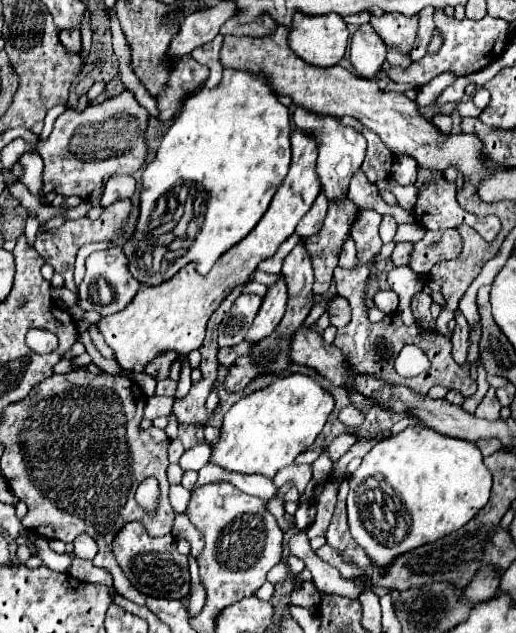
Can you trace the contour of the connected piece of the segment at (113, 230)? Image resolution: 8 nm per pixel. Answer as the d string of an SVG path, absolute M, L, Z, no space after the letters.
M116 201L110 207L106 207L104 213L102 213L102 217L96 219L96 221L92 221L88 217L82 217L82 219L76 219L76 221L66 221L60 229L38 233L36 243L34 243L34 249L42 257L46 257L46 261L54 261L54 269L60 271L60 275L66 279L66 287L72 289L72 291L76 291L74 281L72 281L72 273L74 273L74 259L76 259L78 249L82 245L94 243L94 241L116 243L124 235L124 227L126 227L126 221L128 221L130 213L132 213L132 203L130 201Z

